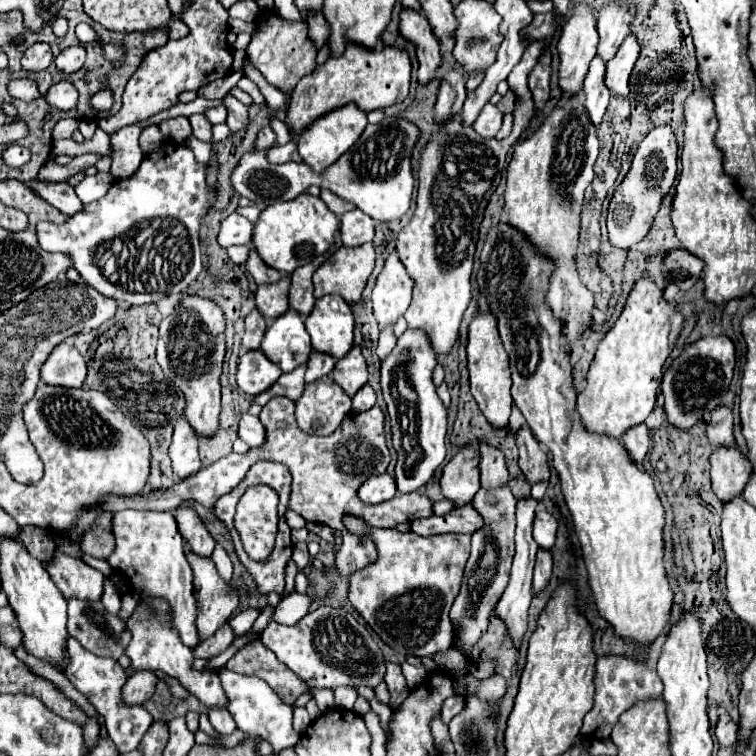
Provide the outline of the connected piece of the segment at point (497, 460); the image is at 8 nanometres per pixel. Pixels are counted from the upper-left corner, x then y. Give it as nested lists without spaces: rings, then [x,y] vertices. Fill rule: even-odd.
[[[480,444],[482,462],[480,462],[480,482],[486,486],[486,490],[492,490],[494,486],[506,486],[508,484],[508,470],[504,464],[504,454],[498,448]]]

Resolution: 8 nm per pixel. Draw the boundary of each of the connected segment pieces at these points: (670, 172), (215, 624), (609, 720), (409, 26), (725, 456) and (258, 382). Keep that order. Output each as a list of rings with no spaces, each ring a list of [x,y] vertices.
[[[654,158],[632,160],[626,178],[616,188],[608,208],[608,236],[612,246],[630,248],[648,234],[652,218],[656,216],[658,206],[662,202],[662,196],[670,190],[670,178],[676,178],[674,166],[676,166],[674,160],[654,160]]]
[[[188,548],[186,558],[194,572],[194,596],[198,602],[198,636],[206,640],[230,618],[232,610],[238,606],[238,594],[228,582],[220,580],[210,558],[200,558]]]
[[[620,656],[598,658],[594,668],[594,686],[596,686],[594,706],[584,716],[584,726],[582,726],[582,734],[588,738],[610,738],[610,732],[620,714],[624,714],[626,710],[630,710],[630,706],[636,706],[638,702],[656,700],[662,694],[662,682],[654,670],[650,670],[644,662]]]
[[[402,10],[400,12],[400,32],[406,40],[410,40],[416,46],[418,54],[418,82],[428,84],[436,70],[440,68],[440,44],[436,36],[432,34],[432,28],[424,14],[414,10]]]
[[[736,446],[714,450],[710,456],[710,466],[712,488],[722,502],[728,502],[744,492],[744,486],[752,474],[752,466],[746,456],[736,450]]]
[[[246,350],[238,360],[236,382],[242,392],[256,396],[270,388],[280,374],[282,370],[278,370],[278,366],[274,366],[274,362],[266,358],[266,354],[262,354],[260,350]]]

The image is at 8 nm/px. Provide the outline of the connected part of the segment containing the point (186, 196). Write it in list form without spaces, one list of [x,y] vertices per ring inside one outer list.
[[[164,142],[160,150],[144,156],[132,176],[116,180],[104,198],[86,204],[80,214],[68,218],[64,224],[40,222],[36,228],[38,242],[48,252],[70,254],[80,276],[104,296],[136,306],[148,304],[162,296],[184,292],[204,270],[198,234],[200,222],[214,202],[216,196],[206,188],[206,164],[196,162],[186,142]]]

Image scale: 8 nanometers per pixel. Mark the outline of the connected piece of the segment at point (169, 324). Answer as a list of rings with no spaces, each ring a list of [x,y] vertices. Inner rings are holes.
[[[186,296],[170,316],[160,324],[160,340],[156,360],[162,366],[166,378],[178,386],[186,398],[184,416],[196,434],[210,436],[218,428],[220,414],[220,374],[226,354],[224,346],[224,314],[206,298]]]

